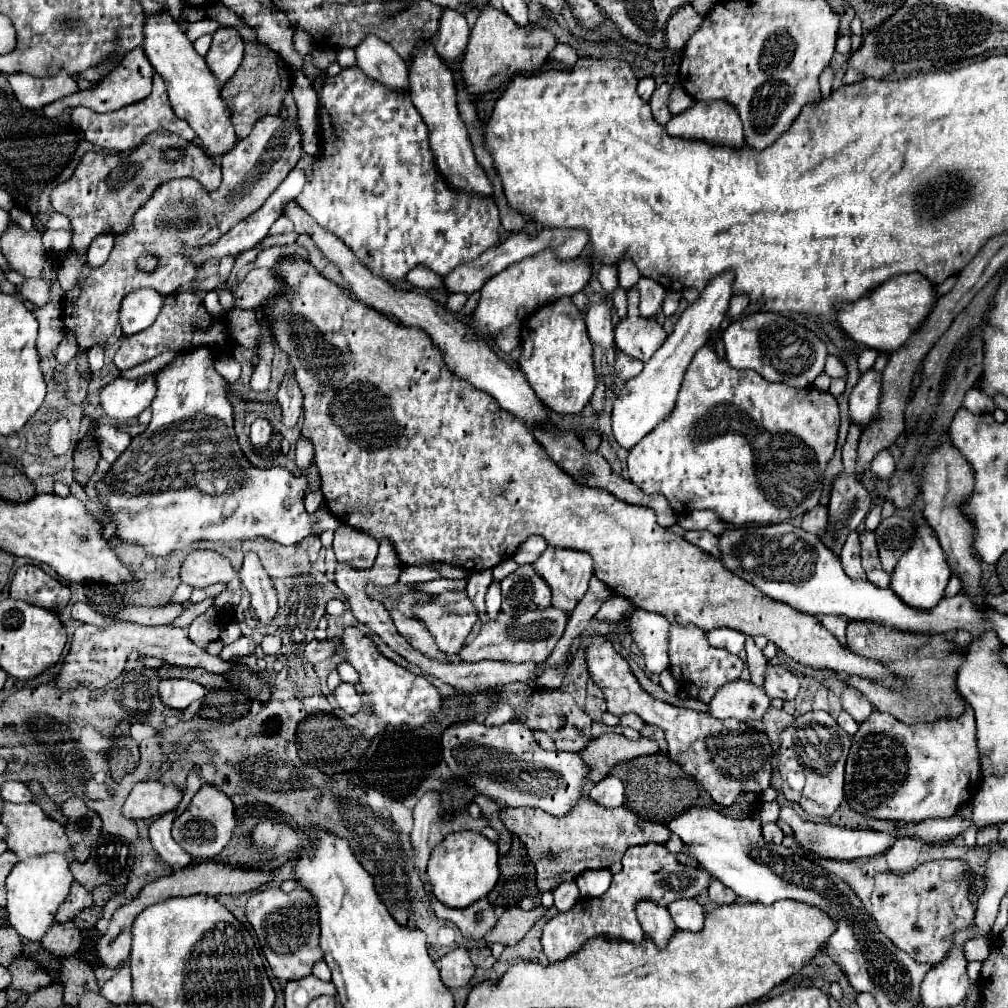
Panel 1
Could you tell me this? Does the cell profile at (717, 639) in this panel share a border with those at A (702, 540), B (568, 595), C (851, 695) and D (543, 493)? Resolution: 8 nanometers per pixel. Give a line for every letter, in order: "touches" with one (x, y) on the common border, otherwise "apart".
A: apart
B: apart
C: apart
D: touches (728, 627)

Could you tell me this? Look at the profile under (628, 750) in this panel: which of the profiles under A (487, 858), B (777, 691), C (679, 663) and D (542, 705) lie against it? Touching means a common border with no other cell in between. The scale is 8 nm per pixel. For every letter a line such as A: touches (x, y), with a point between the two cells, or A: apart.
A: apart
B: apart
C: apart
D: touches (585, 745)

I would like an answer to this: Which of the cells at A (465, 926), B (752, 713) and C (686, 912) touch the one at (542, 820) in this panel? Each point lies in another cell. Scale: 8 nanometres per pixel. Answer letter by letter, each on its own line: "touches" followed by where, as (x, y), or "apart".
A: apart
B: apart
C: apart

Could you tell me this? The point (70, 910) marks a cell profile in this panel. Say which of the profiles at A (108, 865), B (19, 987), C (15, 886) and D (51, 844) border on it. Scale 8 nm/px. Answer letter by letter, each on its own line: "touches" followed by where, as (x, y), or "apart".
A: touches (83, 885)
B: apart
C: touches (62, 902)
D: apart

